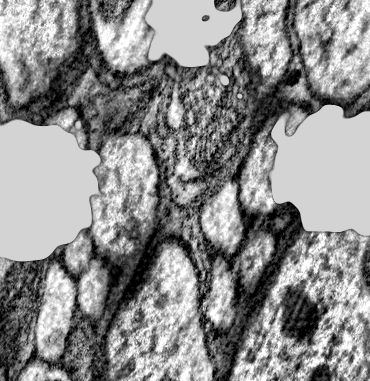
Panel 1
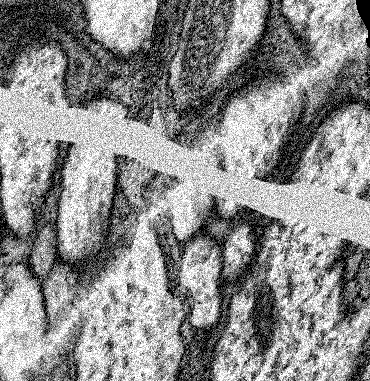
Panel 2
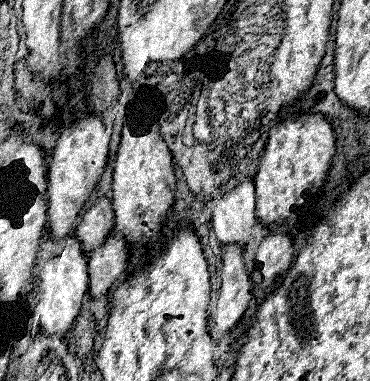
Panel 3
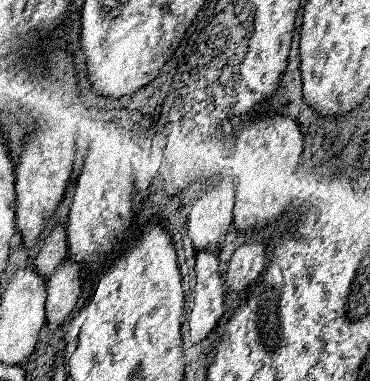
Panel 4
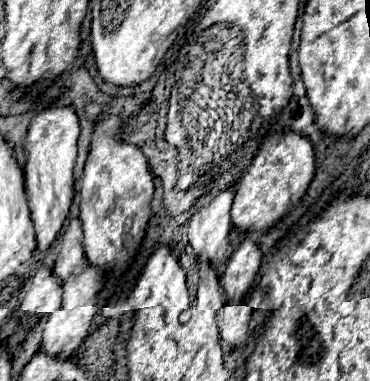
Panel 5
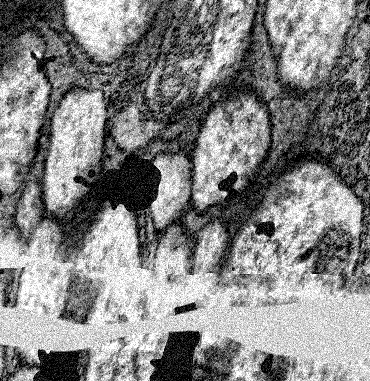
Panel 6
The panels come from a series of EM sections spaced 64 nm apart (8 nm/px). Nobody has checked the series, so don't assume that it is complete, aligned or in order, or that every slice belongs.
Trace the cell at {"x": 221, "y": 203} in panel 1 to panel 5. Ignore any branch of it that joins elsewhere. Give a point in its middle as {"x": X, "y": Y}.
{"x": 209, "y": 234}

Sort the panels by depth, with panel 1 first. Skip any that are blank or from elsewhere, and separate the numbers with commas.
1, 5, 3, 4, 6, 2

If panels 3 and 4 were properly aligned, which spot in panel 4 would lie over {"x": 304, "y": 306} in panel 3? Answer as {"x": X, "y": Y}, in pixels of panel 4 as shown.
{"x": 275, "y": 322}

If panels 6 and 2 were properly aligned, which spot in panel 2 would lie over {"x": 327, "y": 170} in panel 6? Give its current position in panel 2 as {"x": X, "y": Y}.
{"x": 368, "y": 120}

